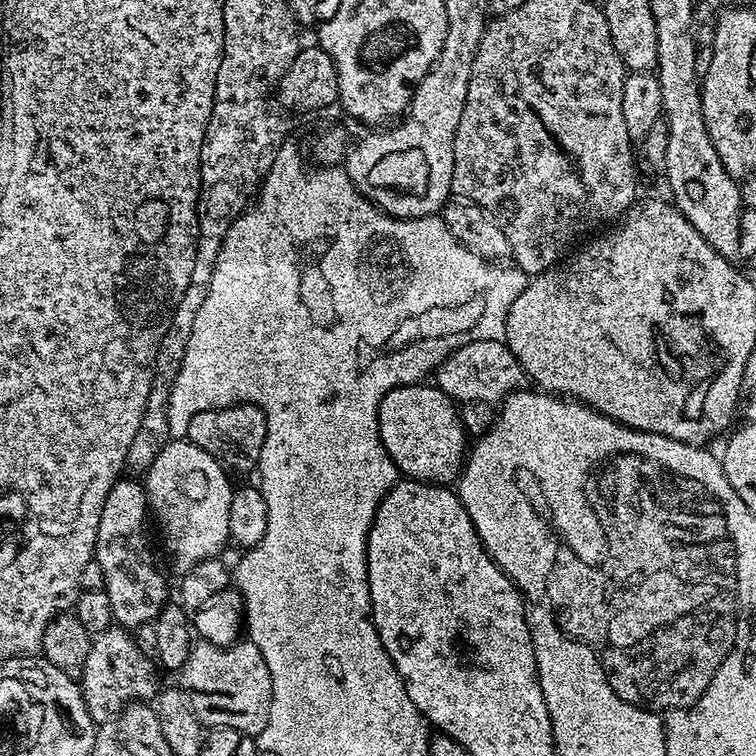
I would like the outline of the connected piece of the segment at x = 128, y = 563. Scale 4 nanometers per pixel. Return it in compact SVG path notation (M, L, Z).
M121 478L109 487L106 498L100 506L98 530L94 533L94 558L98 566L102 566L104 593L110 598L113 621L125 630L137 630L145 624L151 625L156 615L169 603L168 580L162 569L156 565L156 556L152 553L152 544L148 541L148 522L150 511L148 507L145 485L139 479Z

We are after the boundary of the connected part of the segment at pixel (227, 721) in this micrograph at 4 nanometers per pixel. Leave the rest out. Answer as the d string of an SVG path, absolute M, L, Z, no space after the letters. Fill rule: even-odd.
M247 638L230 645L212 645L201 639L193 643L186 662L178 669L179 687L188 693L188 701L201 724L209 729L233 728L245 736L259 738L270 722L272 683L262 650Z

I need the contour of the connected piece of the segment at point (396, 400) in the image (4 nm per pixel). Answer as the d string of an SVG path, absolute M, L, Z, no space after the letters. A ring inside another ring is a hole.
M421 382L390 390L380 403L378 430L380 441L386 446L390 458L396 463L397 473L403 474L409 480L423 480L425 484L448 486L459 481L466 459L466 444L464 448L466 433L460 421L457 401L451 400L440 388L428 382Z

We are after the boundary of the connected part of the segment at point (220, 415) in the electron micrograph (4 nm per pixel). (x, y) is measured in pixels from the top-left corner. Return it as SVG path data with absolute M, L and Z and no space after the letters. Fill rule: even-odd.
M232 404L228 408L206 410L190 418L186 439L212 455L229 473L257 471L266 438L264 411L253 404Z

